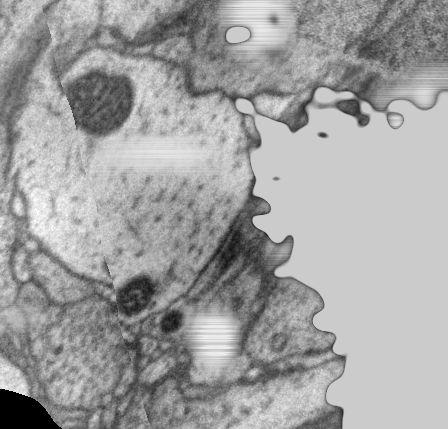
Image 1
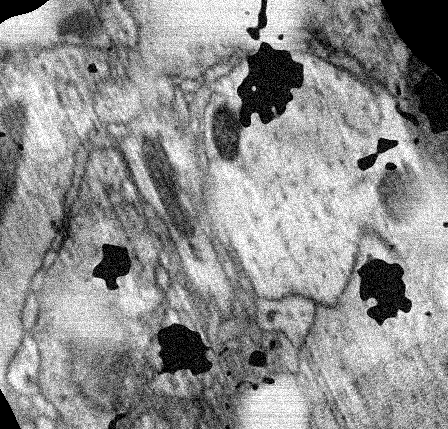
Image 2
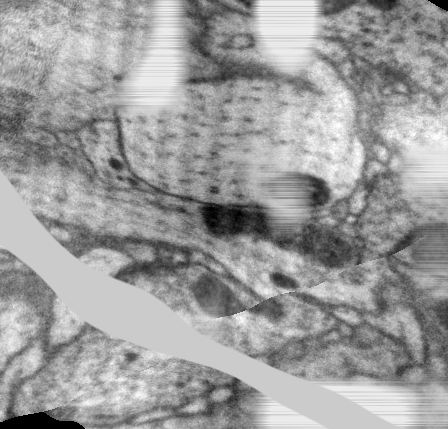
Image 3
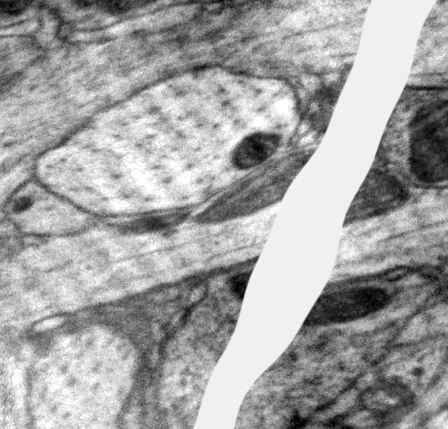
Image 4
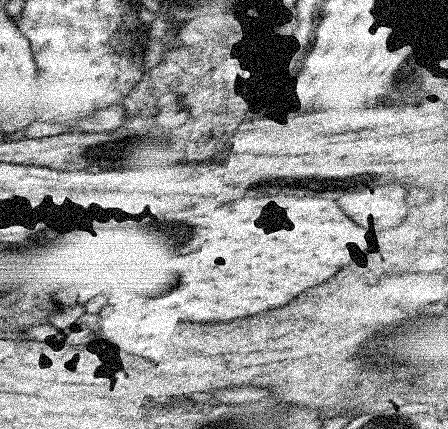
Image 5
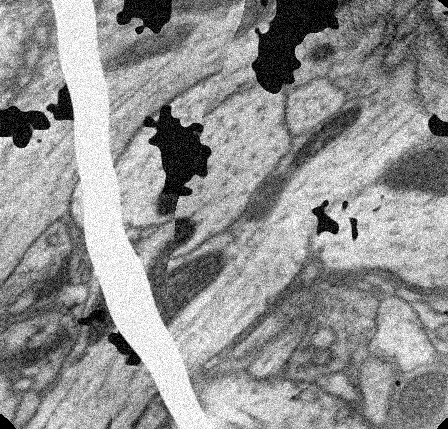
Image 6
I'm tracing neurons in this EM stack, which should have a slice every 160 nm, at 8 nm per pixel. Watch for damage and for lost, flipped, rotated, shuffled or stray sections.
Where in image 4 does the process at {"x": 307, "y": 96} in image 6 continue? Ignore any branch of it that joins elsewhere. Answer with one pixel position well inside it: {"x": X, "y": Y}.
{"x": 33, "y": 209}

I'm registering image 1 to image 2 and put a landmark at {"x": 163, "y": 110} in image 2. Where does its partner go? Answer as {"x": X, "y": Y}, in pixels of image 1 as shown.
{"x": 183, "y": 344}

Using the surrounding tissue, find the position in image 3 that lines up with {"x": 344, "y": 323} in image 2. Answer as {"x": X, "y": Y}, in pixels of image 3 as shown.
{"x": 97, "y": 95}

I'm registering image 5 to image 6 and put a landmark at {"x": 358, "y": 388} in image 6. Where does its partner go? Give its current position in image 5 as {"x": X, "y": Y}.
{"x": 172, "y": 42}

